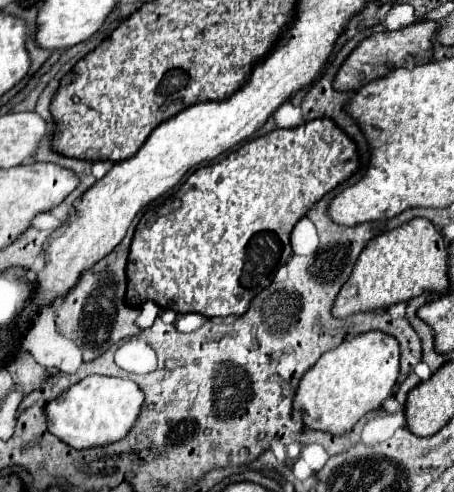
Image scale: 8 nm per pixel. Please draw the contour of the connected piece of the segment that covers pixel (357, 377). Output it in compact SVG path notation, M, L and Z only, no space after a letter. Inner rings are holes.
M369 331L363 335L357 335L353 339L345 339L339 347L325 351L321 359L303 375L293 405L303 405L303 423L311 429L325 431L331 435L345 435L353 429L353 425L365 417L371 411L377 411L383 407L385 399L393 395L393 387L399 377L399 341L387 333L381 331Z

